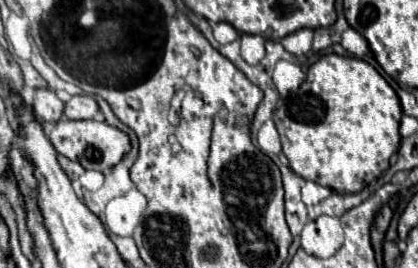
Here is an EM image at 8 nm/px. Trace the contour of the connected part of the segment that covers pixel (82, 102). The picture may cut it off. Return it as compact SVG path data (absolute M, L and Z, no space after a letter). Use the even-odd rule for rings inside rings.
M74 95L66 103L64 115L68 119L92 119L98 111L100 111L100 107L98 107L94 97L90 97L90 95Z

